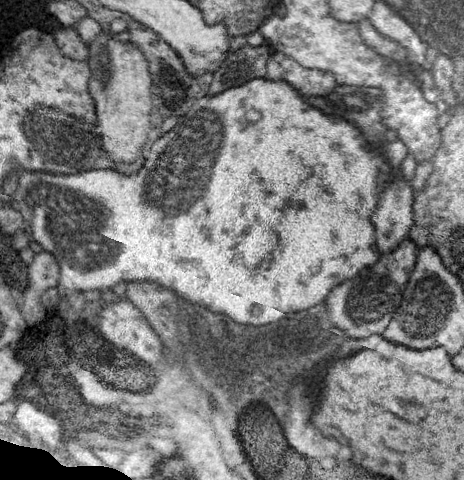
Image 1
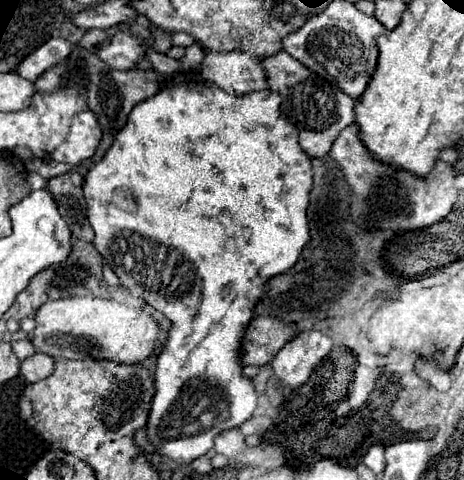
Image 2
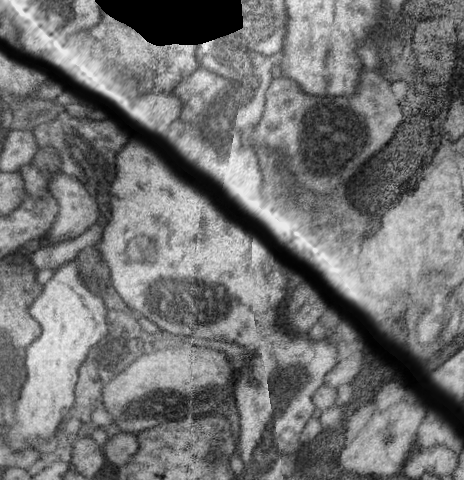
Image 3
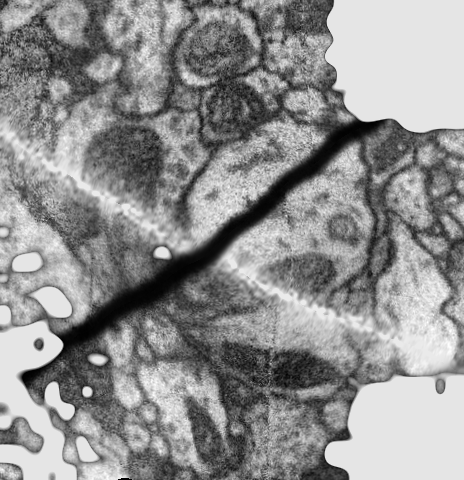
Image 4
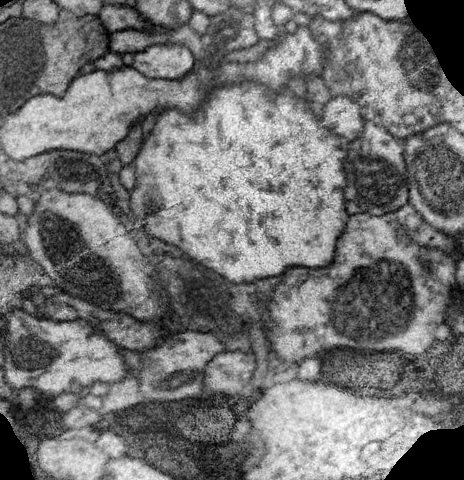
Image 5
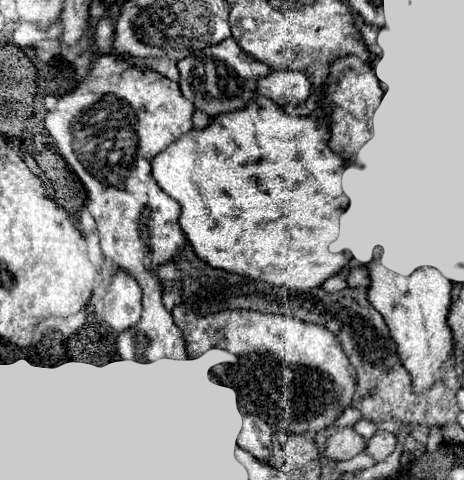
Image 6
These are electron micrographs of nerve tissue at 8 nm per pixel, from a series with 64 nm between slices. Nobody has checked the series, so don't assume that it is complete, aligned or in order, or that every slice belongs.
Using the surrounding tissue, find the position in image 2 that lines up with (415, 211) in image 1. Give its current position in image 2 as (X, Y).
(232, 48)

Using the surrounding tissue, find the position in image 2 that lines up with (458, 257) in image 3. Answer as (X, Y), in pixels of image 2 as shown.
(454, 356)

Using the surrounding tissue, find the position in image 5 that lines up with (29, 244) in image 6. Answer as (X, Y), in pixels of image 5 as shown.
(319, 434)

